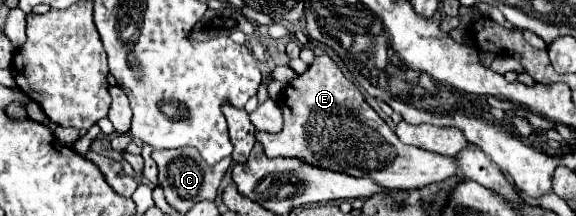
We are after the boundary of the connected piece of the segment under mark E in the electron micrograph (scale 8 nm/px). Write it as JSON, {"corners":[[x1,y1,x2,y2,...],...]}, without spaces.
{"corners":[[318,55,310,69,282,91,278,105,284,113,284,129,276,135,256,133,268,157,298,157,324,169,368,177,386,189,406,191,446,181,458,173,458,161,454,157,428,153,426,149,402,143,364,101,360,89,344,77,330,55]]}

